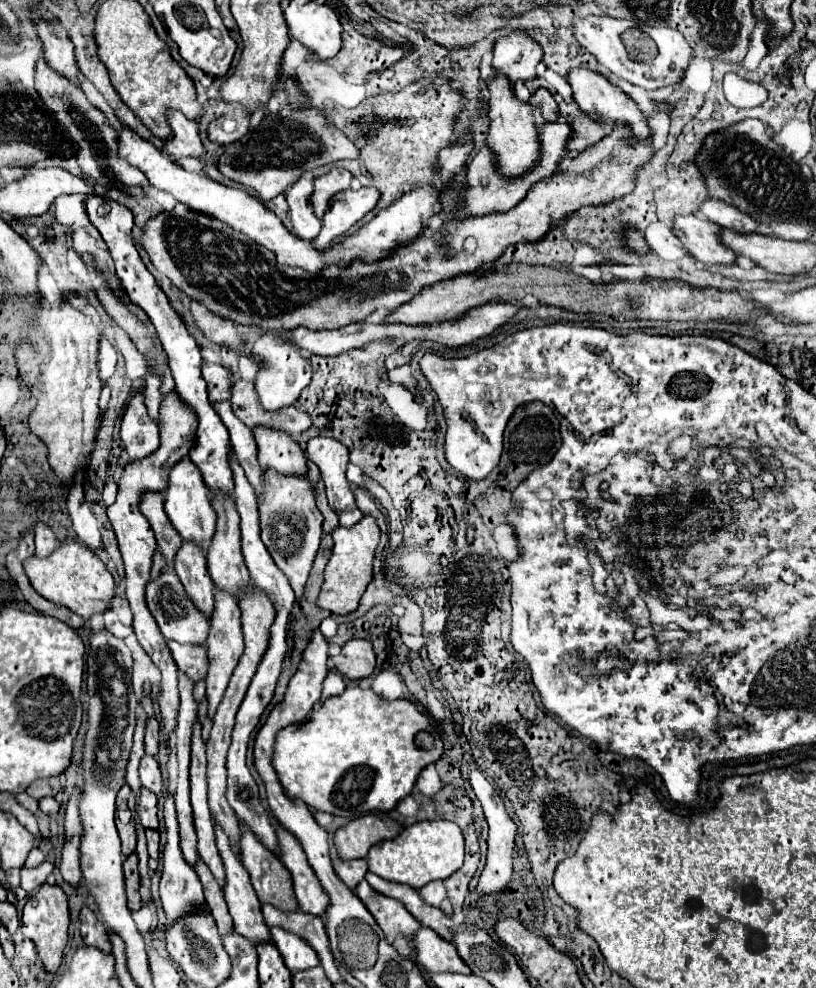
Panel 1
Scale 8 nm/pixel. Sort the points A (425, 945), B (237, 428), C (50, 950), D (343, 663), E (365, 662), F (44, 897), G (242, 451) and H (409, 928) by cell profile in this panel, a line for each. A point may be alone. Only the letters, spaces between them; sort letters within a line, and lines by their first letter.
A
B G
C F
D E
H

